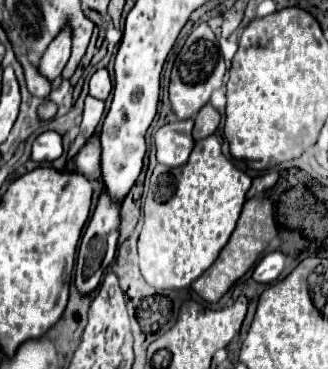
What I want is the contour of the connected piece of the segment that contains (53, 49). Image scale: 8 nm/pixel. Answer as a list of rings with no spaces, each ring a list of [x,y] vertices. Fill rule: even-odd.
[[[63,28],[63,32],[59,32],[59,36],[45,50],[45,54],[37,66],[39,74],[43,78],[47,78],[49,82],[59,78],[69,60],[69,52],[71,52],[71,32],[69,32],[69,28]]]

